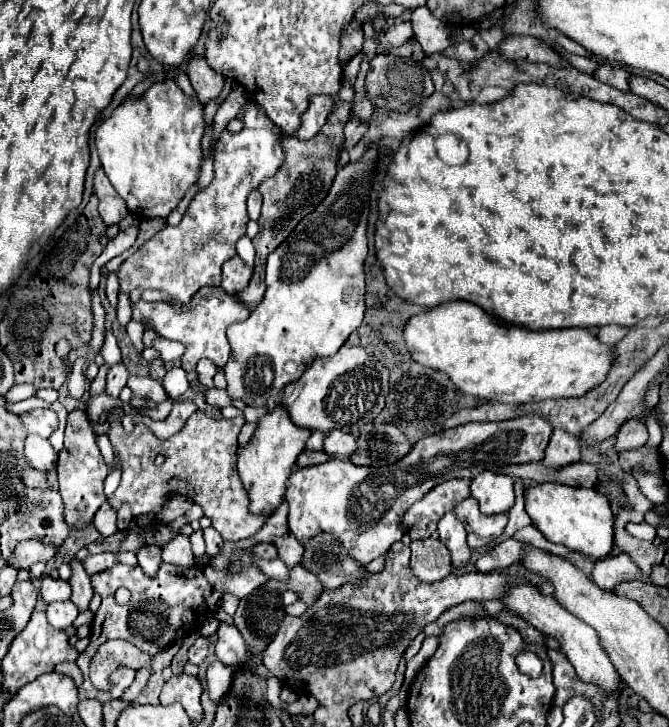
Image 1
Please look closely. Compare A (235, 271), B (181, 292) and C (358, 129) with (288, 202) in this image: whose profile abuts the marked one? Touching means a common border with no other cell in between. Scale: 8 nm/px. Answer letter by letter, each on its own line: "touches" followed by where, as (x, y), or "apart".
A: touches (249, 281)
B: touches (279, 167)
C: touches (343, 132)

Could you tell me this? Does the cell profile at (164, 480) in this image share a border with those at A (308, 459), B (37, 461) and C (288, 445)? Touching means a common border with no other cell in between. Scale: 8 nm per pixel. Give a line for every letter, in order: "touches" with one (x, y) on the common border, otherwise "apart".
A: apart
B: apart
C: touches (245, 489)

